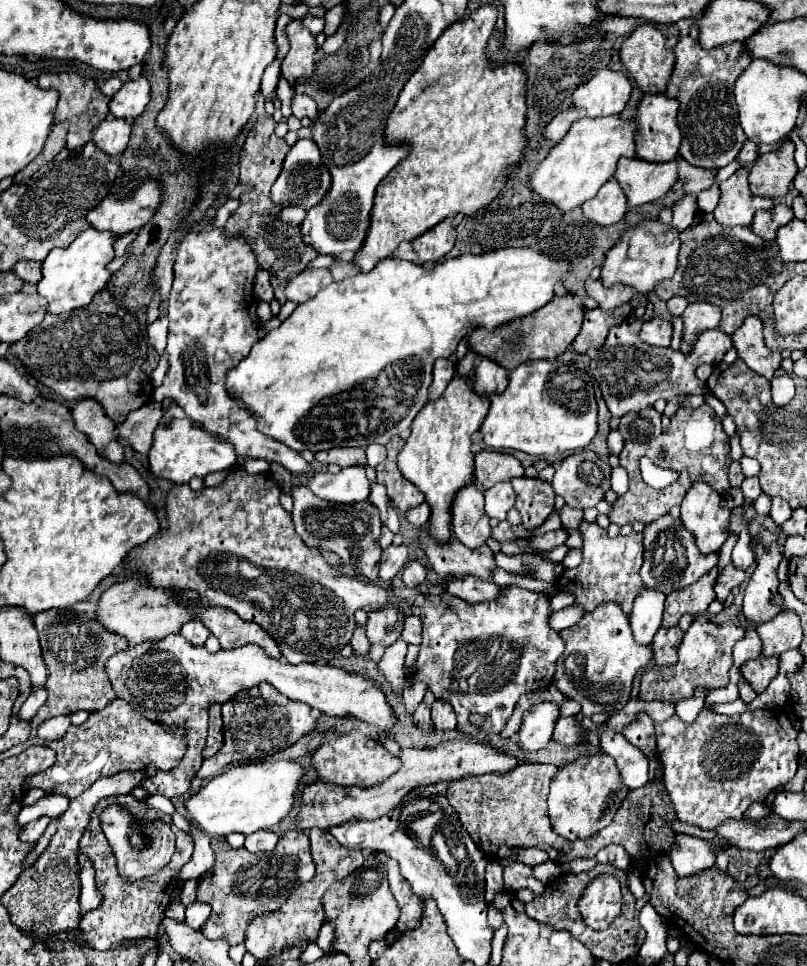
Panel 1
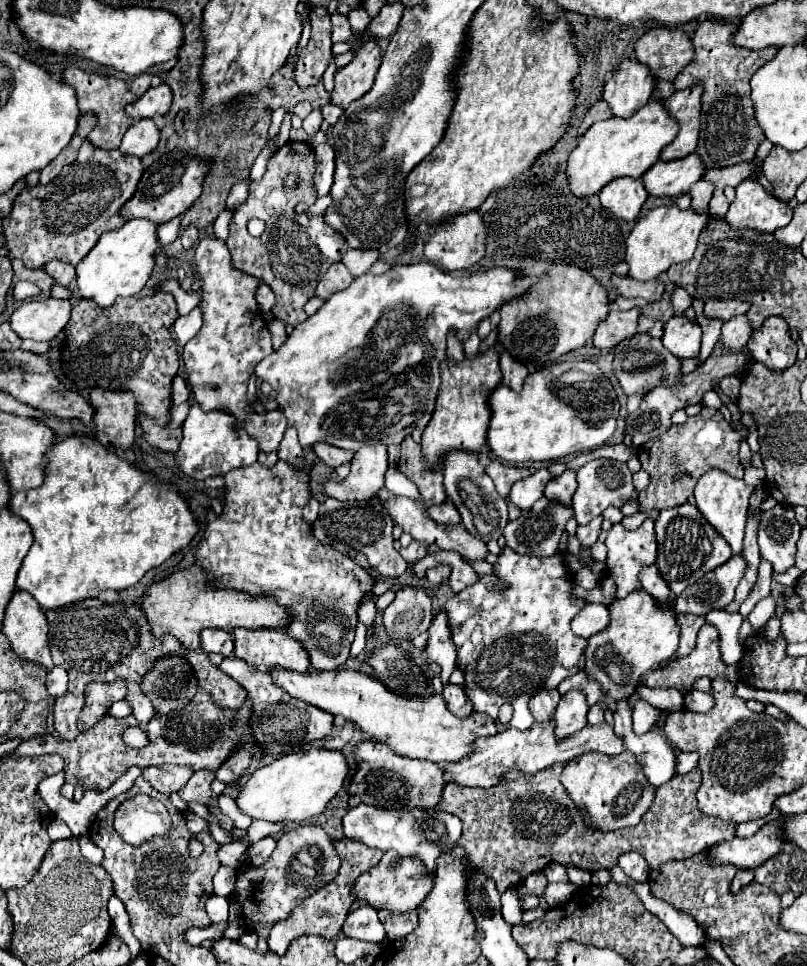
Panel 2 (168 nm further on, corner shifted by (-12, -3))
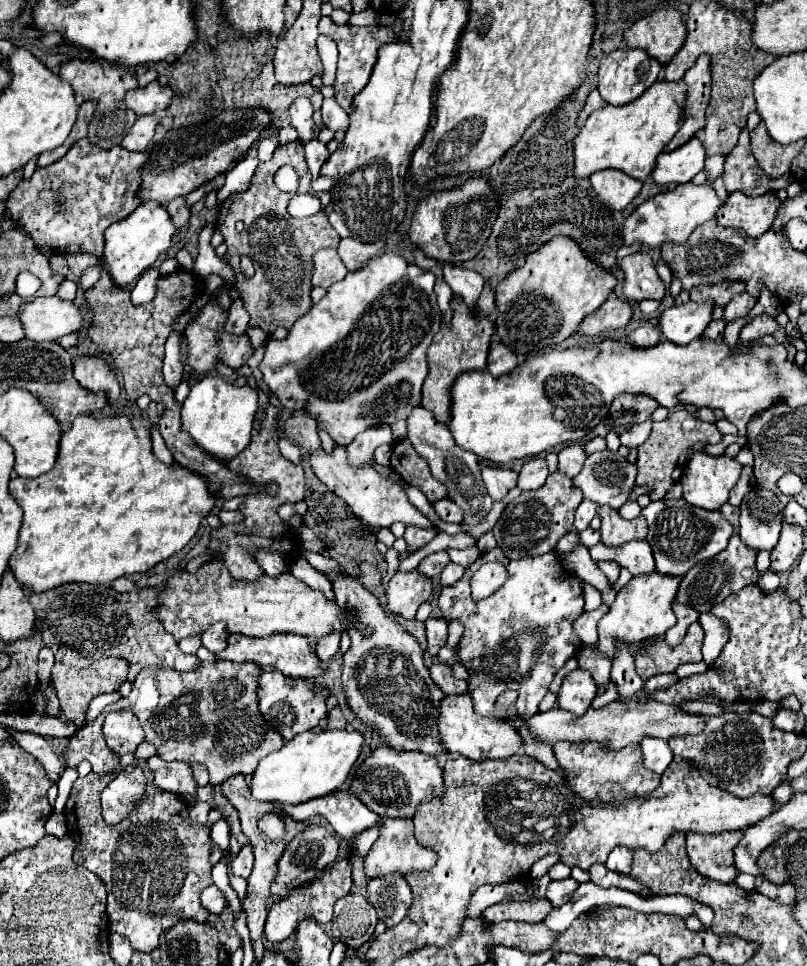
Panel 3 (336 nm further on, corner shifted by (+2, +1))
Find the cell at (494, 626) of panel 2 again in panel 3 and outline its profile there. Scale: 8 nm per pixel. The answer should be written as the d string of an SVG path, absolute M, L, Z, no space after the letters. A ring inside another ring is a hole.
M500 548L484 552L464 572L462 580L442 588L438 606L448 624L456 620L464 626L456 654L468 670L468 694L480 716L500 714L494 708L496 696L504 690L514 690L518 692L518 700L510 714L504 714L504 720L512 720L510 716L528 720L538 712L538 702L546 696L556 672L582 646L580 638L572 632L572 620L584 612L580 580L560 566L556 552L522 560L504 560ZM492 560L506 564L510 578L492 596L474 602L470 596L470 578L484 562Z

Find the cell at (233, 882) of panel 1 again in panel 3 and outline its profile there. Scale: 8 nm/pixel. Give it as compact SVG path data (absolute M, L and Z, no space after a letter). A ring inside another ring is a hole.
M308 824L300 834L296 834L284 848L280 860L278 860L278 874L272 880L270 896L286 896L290 890L314 880L320 872L324 872L338 854L338 840L334 834L330 834L328 828Z

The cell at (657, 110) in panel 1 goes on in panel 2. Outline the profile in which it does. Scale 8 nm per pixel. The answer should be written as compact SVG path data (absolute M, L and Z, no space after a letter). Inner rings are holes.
M696 84L682 92L674 92L668 100L664 100L670 114L680 122L680 134L672 144L668 144L662 150L660 160L678 160L696 150L696 142L700 136L702 92L704 92L702 84Z

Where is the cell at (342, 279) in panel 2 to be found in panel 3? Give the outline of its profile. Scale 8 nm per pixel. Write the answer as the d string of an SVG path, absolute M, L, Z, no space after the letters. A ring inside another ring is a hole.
M324 248L318 250L312 256L314 262L314 276L312 276L312 286L320 286L320 288L330 288L334 282L342 280L348 270L342 264L340 256L336 254L336 250L332 248Z

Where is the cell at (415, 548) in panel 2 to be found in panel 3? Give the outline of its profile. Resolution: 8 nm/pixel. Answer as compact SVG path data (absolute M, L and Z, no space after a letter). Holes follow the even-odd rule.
M408 526L406 532L404 532L404 540L406 540L408 548L412 548L412 550L424 548L434 536L436 536L434 530L422 530L422 528L416 528L416 526Z

